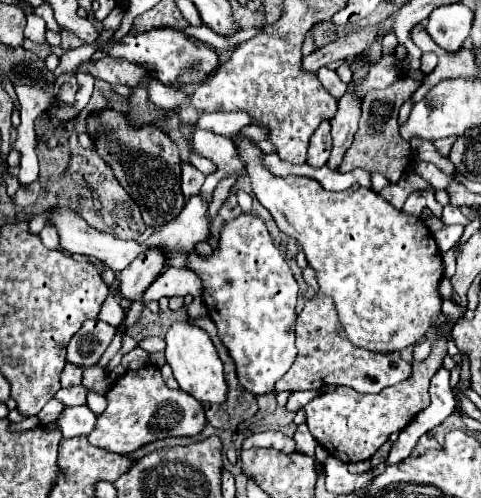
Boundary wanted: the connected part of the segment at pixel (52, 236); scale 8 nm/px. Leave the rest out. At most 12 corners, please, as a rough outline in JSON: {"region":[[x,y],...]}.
{"region":[[46,225],[40,232],[48,249],[58,248],[59,236],[54,226]]}

